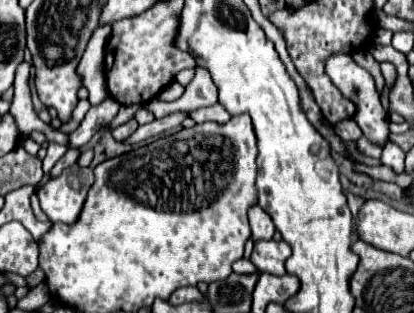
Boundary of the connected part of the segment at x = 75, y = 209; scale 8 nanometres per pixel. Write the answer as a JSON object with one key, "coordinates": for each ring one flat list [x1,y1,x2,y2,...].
{"coordinates":[[72,165,64,169,58,177,50,177,46,183,38,187,38,199,42,211,48,215,52,223,74,223,80,215,84,197,92,185,94,173,90,167]]}

